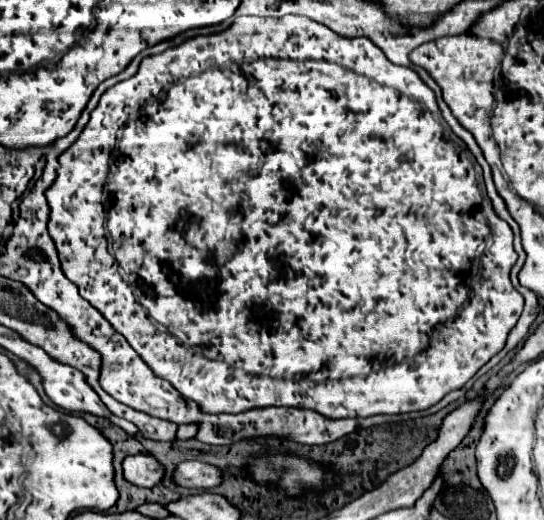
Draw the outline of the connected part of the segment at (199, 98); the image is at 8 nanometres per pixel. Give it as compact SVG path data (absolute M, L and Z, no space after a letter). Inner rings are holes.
M240 16L234 20L234 24L230 28L226 28L222 32L198 34L198 36L186 38L186 42L182 42L174 48L164 50L162 54L146 56L140 62L136 76L132 76L124 82L118 82L116 86L112 86L110 90L106 90L102 94L98 106L94 108L94 112L90 116L90 122L86 124L86 128L82 130L78 140L60 156L58 162L60 162L58 178L46 190L46 198L50 204L48 230L50 230L52 240L56 242L58 256L60 256L66 278L72 280L78 286L80 296L86 298L130 342L130 346L154 370L156 376L168 380L182 396L202 404L202 410L210 412L210 414L218 414L218 412L238 414L238 412L246 412L246 410L258 408L258 406L312 408L326 418L356 418L356 416L366 418L366 416L374 416L374 414L404 414L404 412L414 412L414 410L426 410L426 408L434 406L436 402L440 402L448 392L462 388L494 354L498 354L504 348L506 336L518 322L518 316L524 308L522 294L518 290L514 290L510 281L510 271L518 258L513 247L513 232L508 223L494 212L485 192L481 167L475 164L472 168L466 152L456 142L452 142L452 132L446 128L446 124L440 118L434 92L420 80L420 76L414 70L390 64L390 60L386 60L386 56L382 56L382 50L378 50L370 38L346 38L314 20L306 20L300 16L284 16L278 20ZM474 170L479 173L477 179L482 194L478 190ZM490 229L491 242L486 248L486 236L490 234Z

